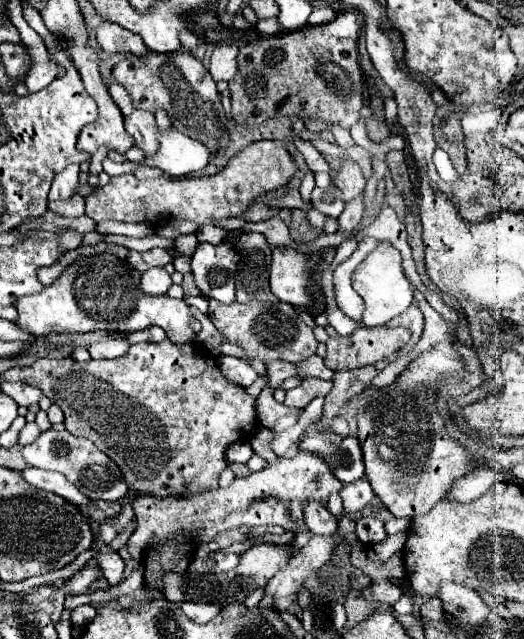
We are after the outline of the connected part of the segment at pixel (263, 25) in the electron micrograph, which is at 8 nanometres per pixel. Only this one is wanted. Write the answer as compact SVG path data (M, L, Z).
M265 18L265 20L259 20L259 22L255 24L255 28L257 28L261 34L267 34L267 36L279 34L279 32L281 32L281 28L279 28L279 24L277 24L277 18Z

